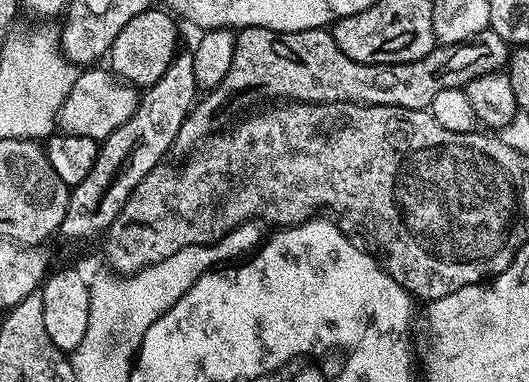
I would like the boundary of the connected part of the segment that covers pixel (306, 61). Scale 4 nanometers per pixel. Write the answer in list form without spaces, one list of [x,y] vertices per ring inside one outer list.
[[[242,28],[236,33],[235,50],[231,54],[231,66],[227,70],[223,82],[208,93],[206,100],[198,99],[190,108],[183,126],[179,126],[179,134],[175,138],[171,152],[175,157],[184,157],[192,153],[202,142],[209,139],[222,127],[221,119],[225,111],[233,104],[236,96],[266,96],[273,100],[276,96],[285,96],[286,101],[302,104],[325,104],[344,106],[347,104],[378,104],[379,106],[399,106],[407,110],[425,110],[431,102],[435,102],[441,88],[464,89],[472,80],[481,76],[500,73],[509,63],[510,45],[499,38],[491,30],[486,30],[472,42],[456,45],[452,49],[453,57],[441,68],[440,51],[434,50],[415,62],[406,64],[360,64],[344,56],[335,46],[332,31],[325,28],[312,28],[298,32],[272,32],[266,28]]]

